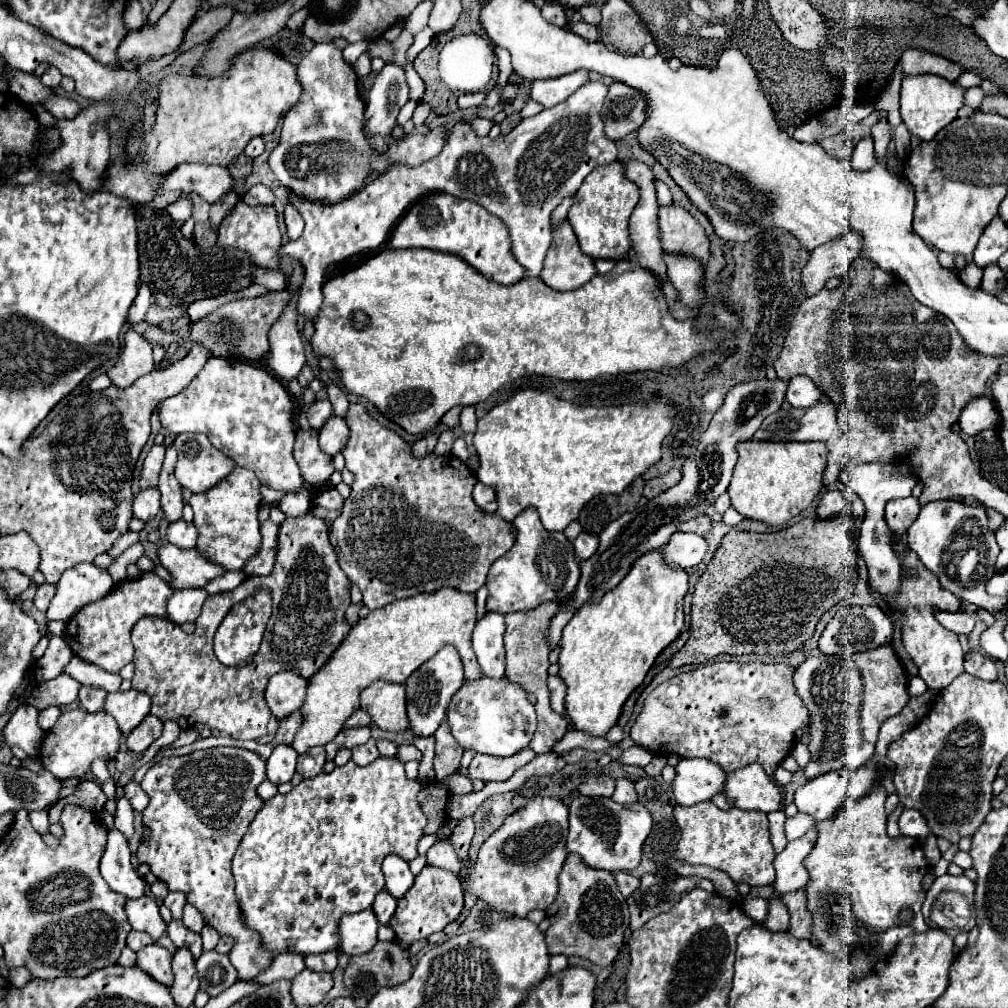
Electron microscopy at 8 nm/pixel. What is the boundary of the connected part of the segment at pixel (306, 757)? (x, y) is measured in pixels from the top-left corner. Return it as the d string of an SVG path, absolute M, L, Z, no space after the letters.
M312 747L298 757L298 773L306 779L312 779L314 775L322 773L324 763L326 763L324 747Z

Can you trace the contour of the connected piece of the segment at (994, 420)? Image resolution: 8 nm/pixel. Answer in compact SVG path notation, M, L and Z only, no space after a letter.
M980 395L976 399L970 399L968 407L964 407L958 425L968 435L974 435L974 433L984 431L984 429L998 431L1000 415L998 415L992 399L988 399L988 395Z

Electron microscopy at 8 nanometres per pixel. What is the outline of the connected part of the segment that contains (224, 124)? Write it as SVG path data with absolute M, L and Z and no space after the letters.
M270 47L240 53L230 71L222 77L200 79L196 75L170 73L158 85L154 131L144 135L142 129L134 129L144 141L142 159L136 163L120 159L108 169L104 189L132 203L144 203L158 191L158 177L180 163L190 161L228 167L252 137L272 133L280 117L300 101L300 95L302 87L296 79L296 65Z

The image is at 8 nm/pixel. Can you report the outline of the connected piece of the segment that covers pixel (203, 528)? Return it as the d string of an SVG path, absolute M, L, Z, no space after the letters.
M234 467L232 473L210 491L192 495L188 505L194 509L194 525L198 529L196 549L228 571L240 571L244 563L260 549L260 523L256 517L260 499L260 481L254 471L240 467Z

